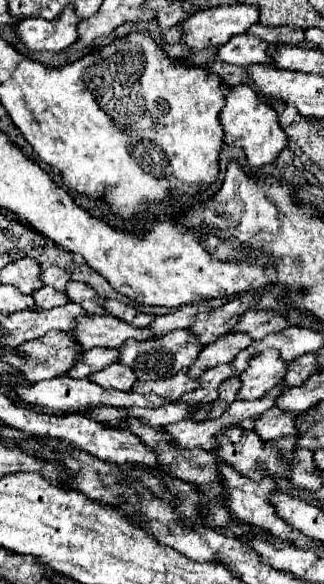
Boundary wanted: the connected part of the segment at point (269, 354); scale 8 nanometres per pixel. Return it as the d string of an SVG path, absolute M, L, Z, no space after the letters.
M266 350L254 356L248 362L248 368L240 376L240 400L262 398L268 390L272 390L282 376L286 374L286 362L280 358L276 350Z

